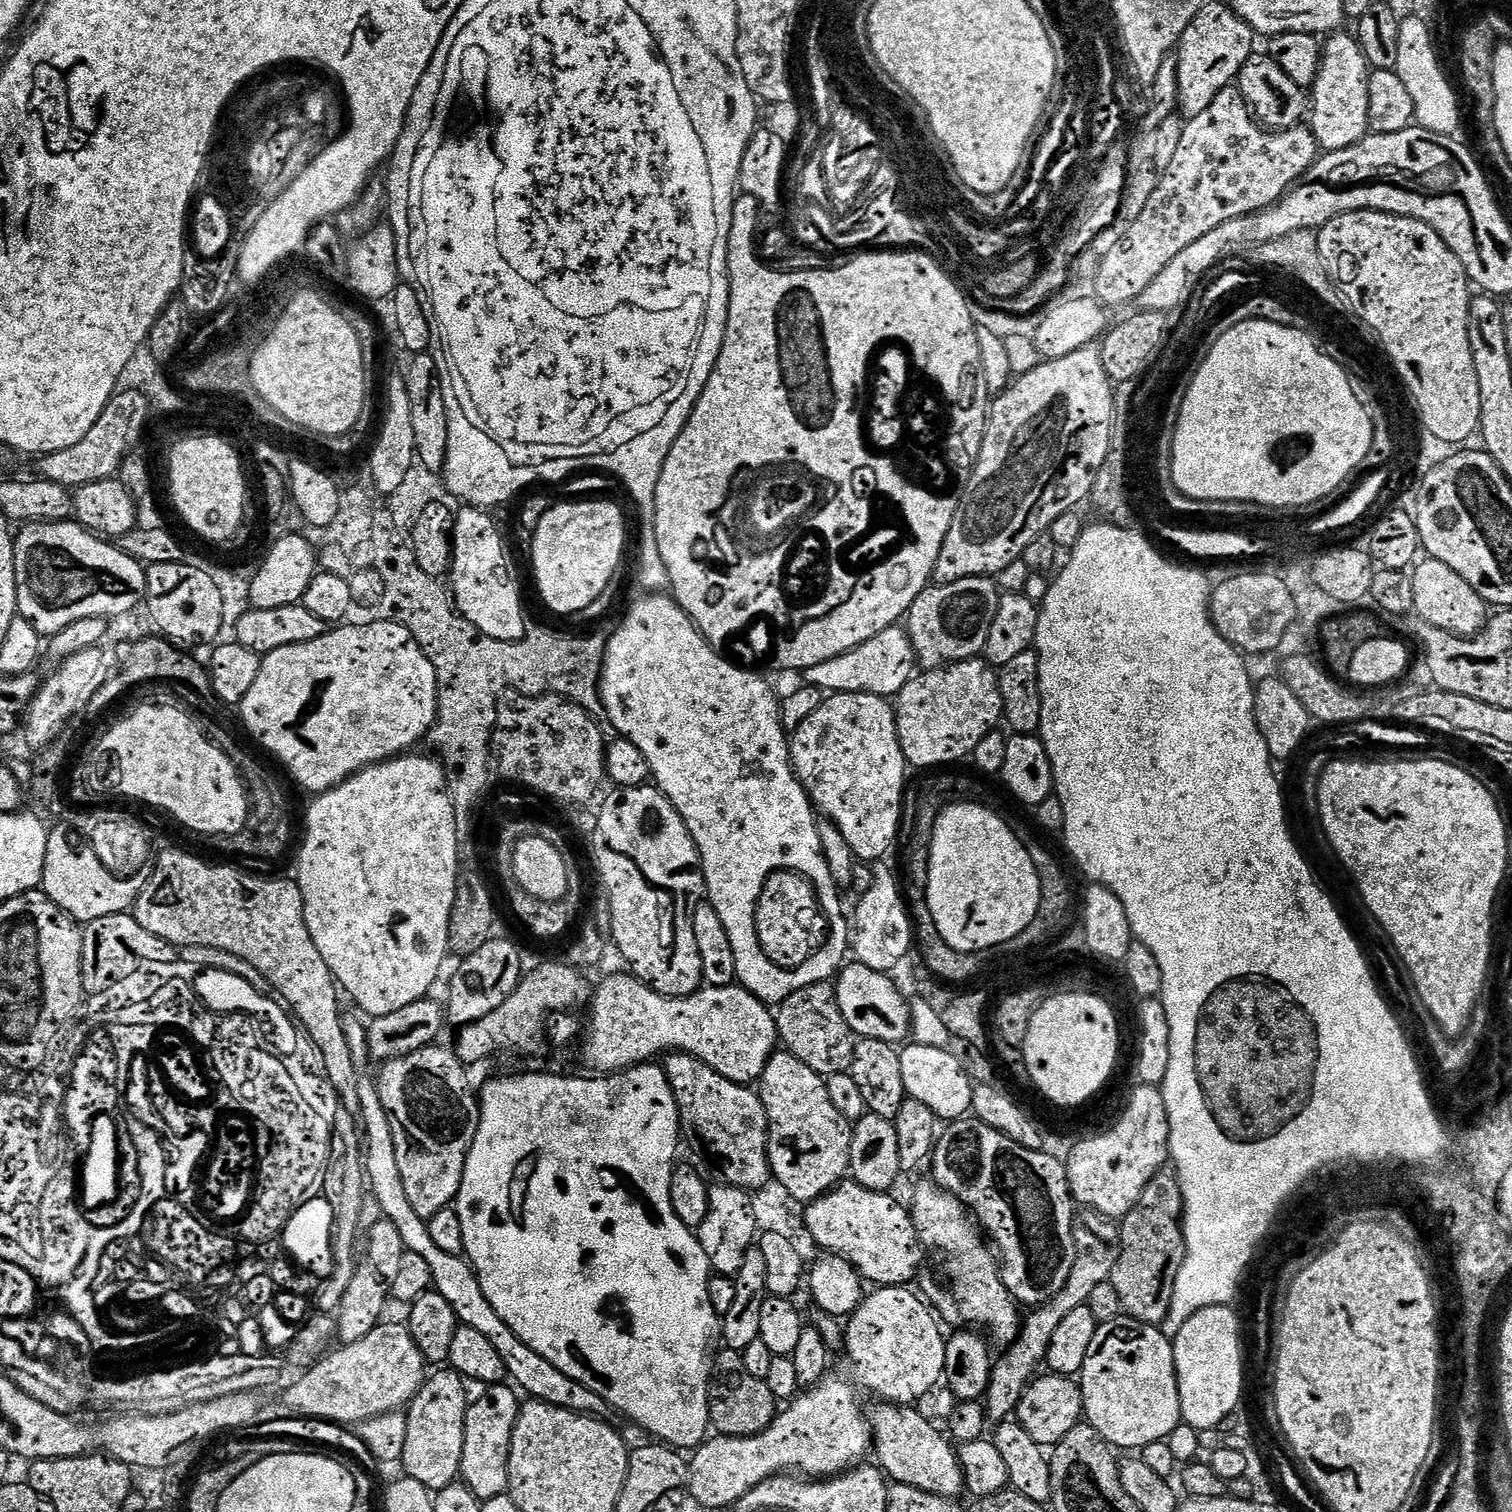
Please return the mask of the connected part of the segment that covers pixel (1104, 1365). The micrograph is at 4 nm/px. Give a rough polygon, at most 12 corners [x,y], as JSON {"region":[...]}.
{"region":[[1097,1325],[1078,1383],[1113,1449],[1182,1422],[1173,1341]]}

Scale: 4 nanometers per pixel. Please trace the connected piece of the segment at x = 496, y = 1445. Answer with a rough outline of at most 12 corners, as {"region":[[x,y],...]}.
{"region":[[504,1382],[466,1410],[459,1479],[483,1502],[507,1493],[522,1400]]}

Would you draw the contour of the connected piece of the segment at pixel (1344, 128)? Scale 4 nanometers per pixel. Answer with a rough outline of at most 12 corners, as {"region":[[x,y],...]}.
{"region":[[1355,35],[1323,41],[1310,127],[1324,152],[1369,135]]}

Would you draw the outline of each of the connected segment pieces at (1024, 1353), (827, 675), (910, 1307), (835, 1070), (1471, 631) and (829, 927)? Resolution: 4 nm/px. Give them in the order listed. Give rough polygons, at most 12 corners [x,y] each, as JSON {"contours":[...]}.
{"contours":[[[1095,1210],[1072,1217],[1074,1267],[1023,1317],[995,1357],[982,1401],[993,1425],[1015,1413],[1050,1338],[1120,1257],[1120,1229]],[[893,626],[830,662],[804,669],[825,694],[895,698],[917,668]],[[869,1291],[842,1348],[881,1401],[915,1405],[946,1362],[933,1309]],[[835,983],[794,990],[779,1043],[827,1078],[851,1069],[858,1037]],[[1446,562],[1411,569],[1414,612],[1450,635],[1490,619],[1478,590]],[[804,869],[764,876],[753,901],[760,957],[801,973],[838,941]]]}

